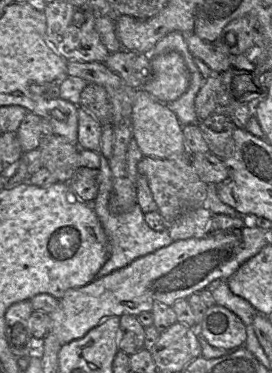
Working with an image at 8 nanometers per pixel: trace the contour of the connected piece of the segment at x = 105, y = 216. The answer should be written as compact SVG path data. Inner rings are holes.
M102 155L99 157L99 169L96 176L98 183L98 193L94 200L93 209L101 222L109 242L109 255L105 264L98 271L96 278L103 277L114 270L127 266L135 259L152 253L162 247L172 244L168 230L155 231L151 229L144 220L144 213L138 204L127 212L114 214L108 208L108 200L112 192L111 172L108 166L108 160Z

